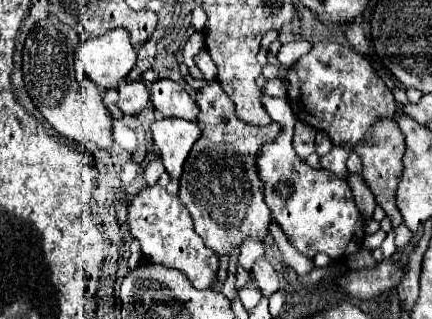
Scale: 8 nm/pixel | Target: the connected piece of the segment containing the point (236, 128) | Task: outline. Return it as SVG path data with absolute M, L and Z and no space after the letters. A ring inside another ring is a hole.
M193 33L189 37L189 41L185 43L185 47L183 47L183 59L181 61L187 65L189 75L193 79L205 81L205 85L197 91L197 97L195 97L195 103L201 109L201 113L197 117L197 125L201 127L201 137L197 139L197 143L193 145L187 161L185 161L183 175L179 179L179 183L181 183L179 199L187 207L191 219L193 219L195 233L213 251L217 251L219 255L225 255L225 253L231 253L233 247L239 247L247 237L261 239L261 241L265 241L265 237L267 237L267 225L271 223L271 211L263 201L263 183L261 183L261 179L257 175L255 157L257 157L257 151L265 143L271 143L277 137L279 125L271 123L269 127L253 127L253 125L247 125L247 123L239 121L237 115L235 115L235 105L229 101L229 97L225 97L225 93L219 87L219 83L217 81L207 81L203 77L203 73L197 69L193 57L195 57L195 53L199 49L203 49L203 33Z

